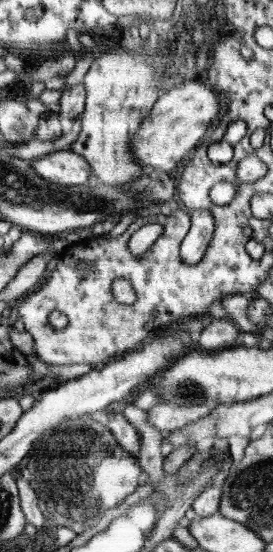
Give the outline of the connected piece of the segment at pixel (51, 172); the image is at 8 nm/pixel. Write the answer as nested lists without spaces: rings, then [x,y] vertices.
[[[71,149],[50,152],[30,162],[42,179],[66,186],[87,183],[92,172],[88,161]]]

